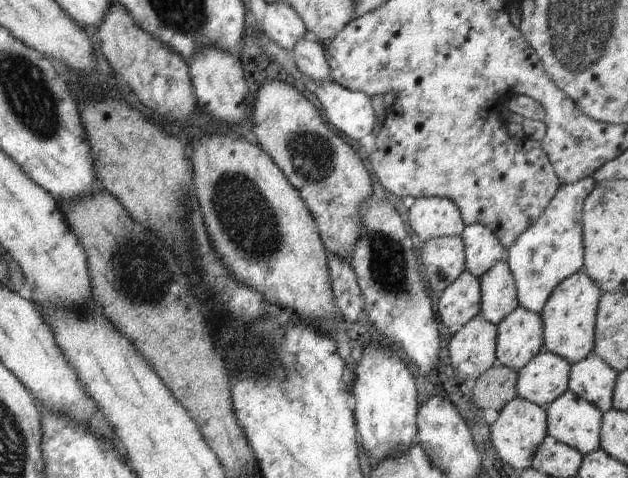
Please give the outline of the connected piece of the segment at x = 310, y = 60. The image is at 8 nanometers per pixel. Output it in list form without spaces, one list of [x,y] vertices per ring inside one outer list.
[[[305,36],[293,48],[295,66],[315,82],[331,81],[330,66],[326,61],[326,51],[318,39]]]

